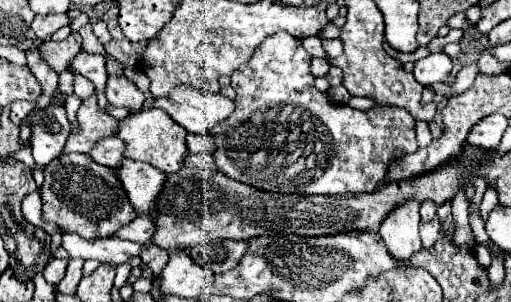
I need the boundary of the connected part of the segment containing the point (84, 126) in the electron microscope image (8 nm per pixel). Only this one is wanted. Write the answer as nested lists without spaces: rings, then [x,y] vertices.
[[[91,96],[83,100],[81,108],[77,110],[77,124],[79,124],[79,130],[69,134],[63,154],[89,152],[89,146],[93,146],[97,138],[113,136],[113,130],[117,130],[119,120],[101,110],[95,102],[95,96]]]

